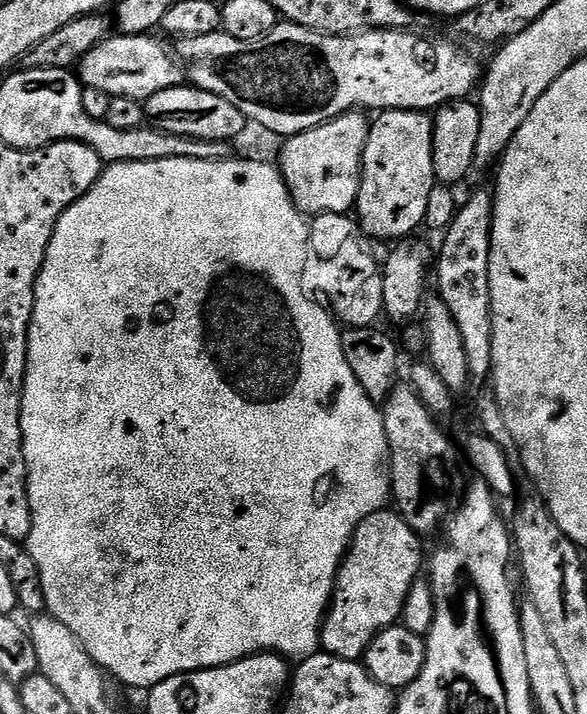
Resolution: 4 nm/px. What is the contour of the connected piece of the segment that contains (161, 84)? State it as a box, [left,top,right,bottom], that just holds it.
[78,35,186,102]

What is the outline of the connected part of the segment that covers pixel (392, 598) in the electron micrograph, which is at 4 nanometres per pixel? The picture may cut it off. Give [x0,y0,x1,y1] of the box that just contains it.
[320,510,426,661]

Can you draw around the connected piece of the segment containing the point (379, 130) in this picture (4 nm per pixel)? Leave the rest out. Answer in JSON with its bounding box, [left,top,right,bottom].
[354,111,438,242]

